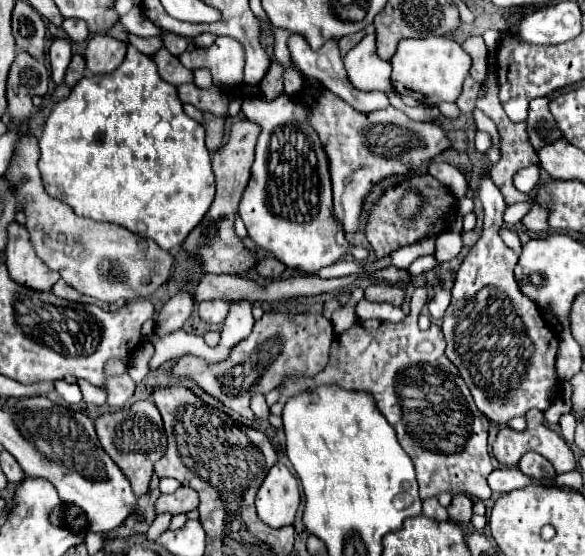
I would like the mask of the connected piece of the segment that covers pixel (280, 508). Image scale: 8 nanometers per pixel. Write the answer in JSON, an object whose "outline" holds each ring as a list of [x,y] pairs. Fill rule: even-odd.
{"outline":[[[282,462],[274,464],[256,496],[256,510],[260,520],[272,528],[294,524],[298,506],[300,492],[296,478]]]}

